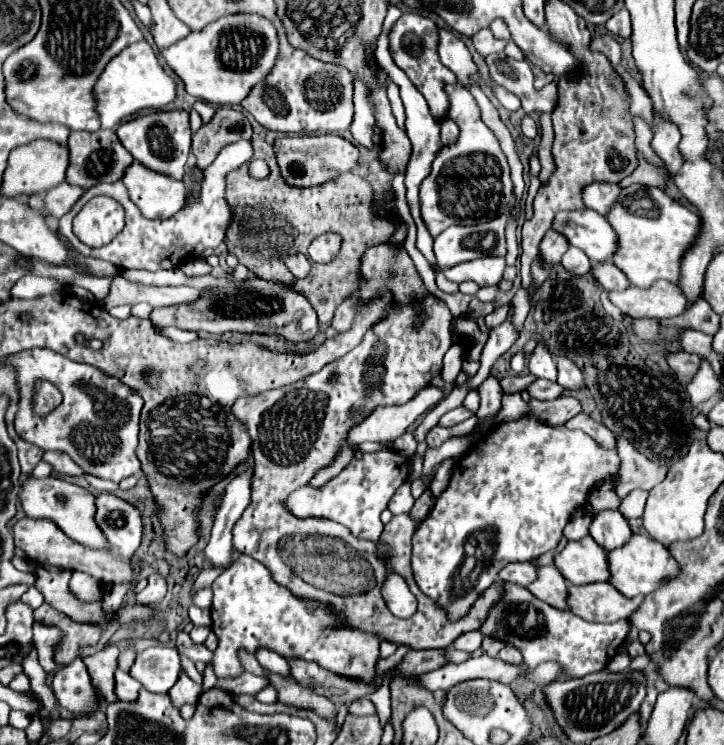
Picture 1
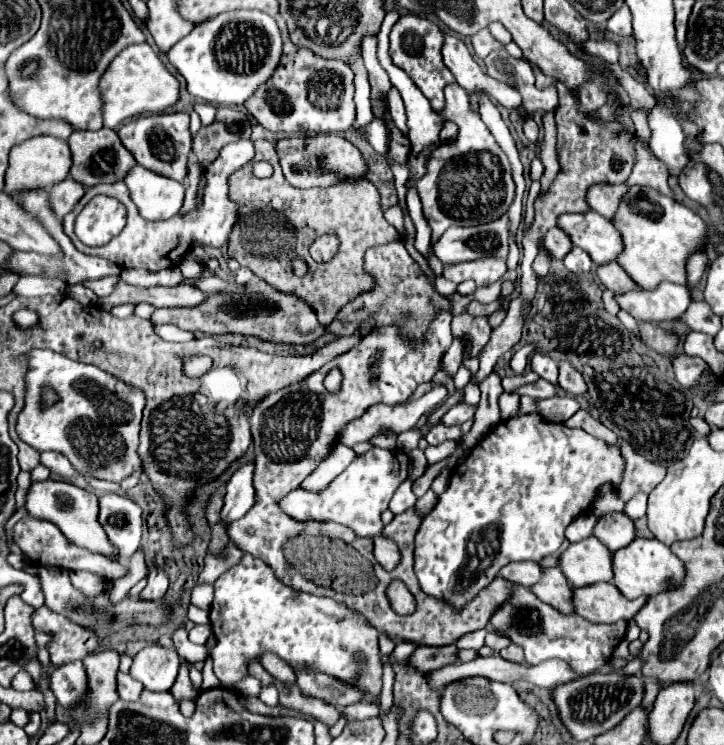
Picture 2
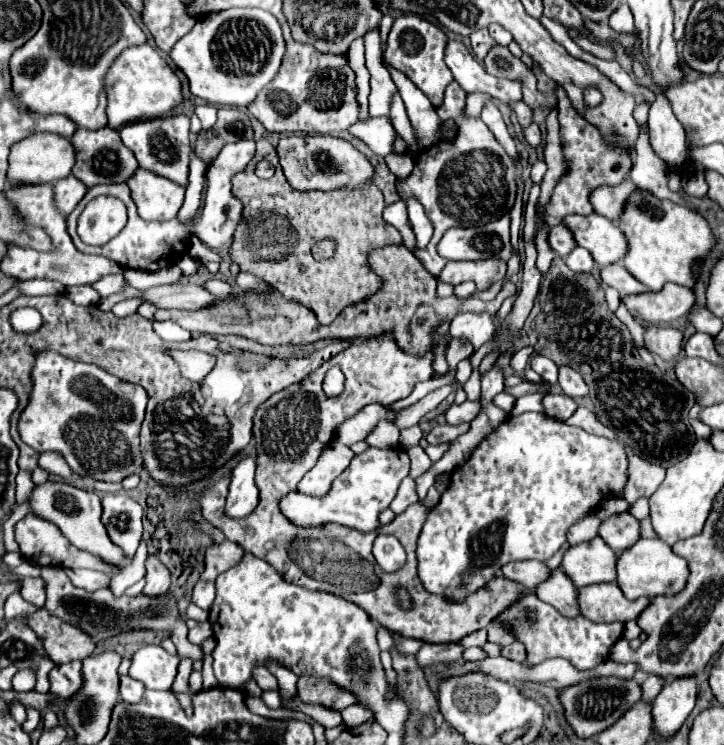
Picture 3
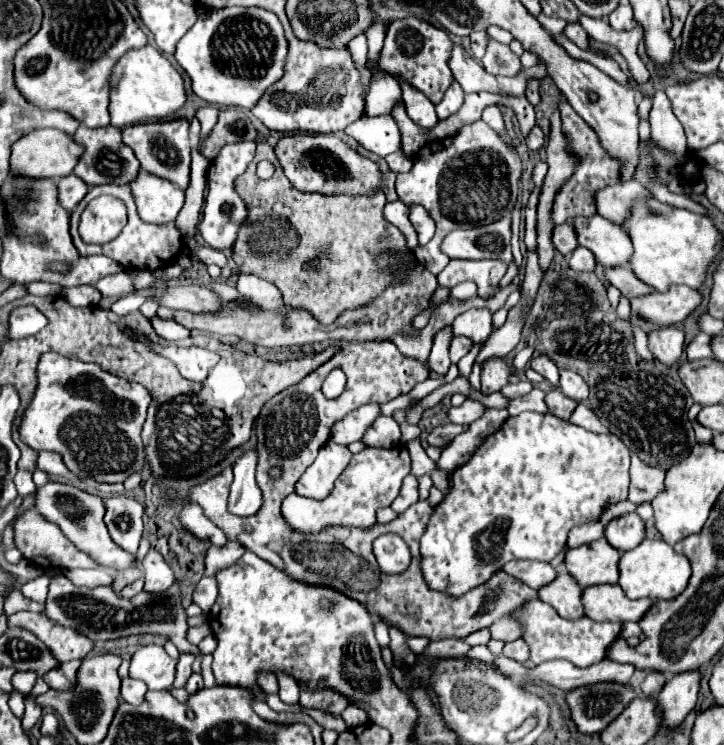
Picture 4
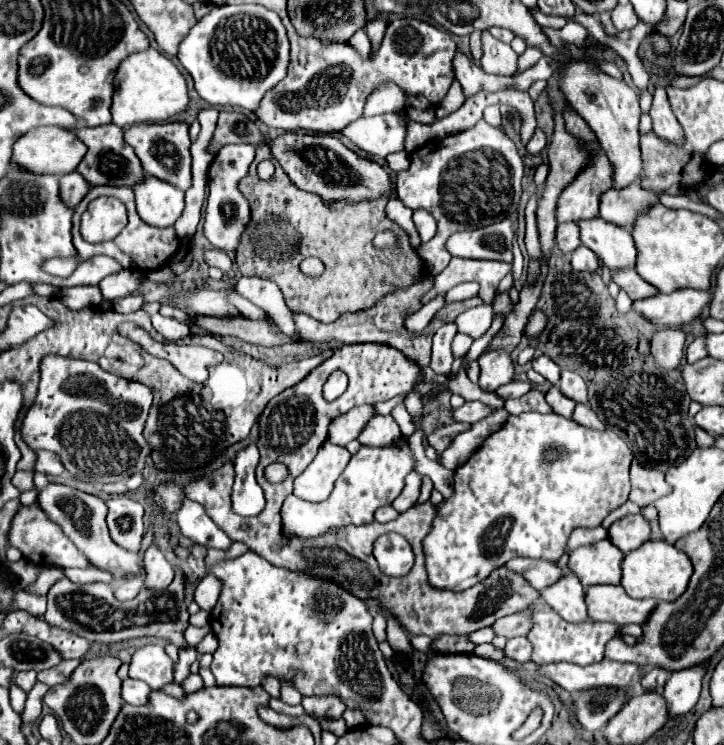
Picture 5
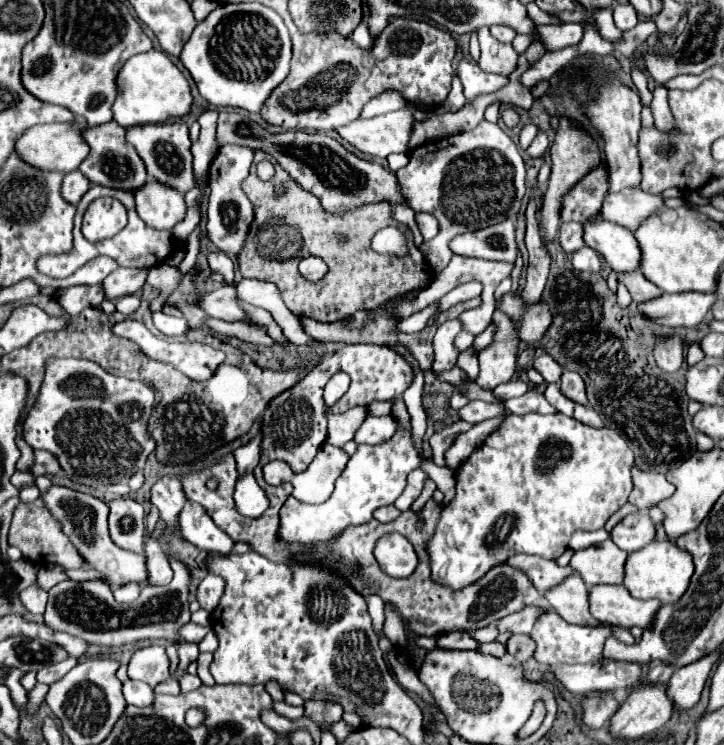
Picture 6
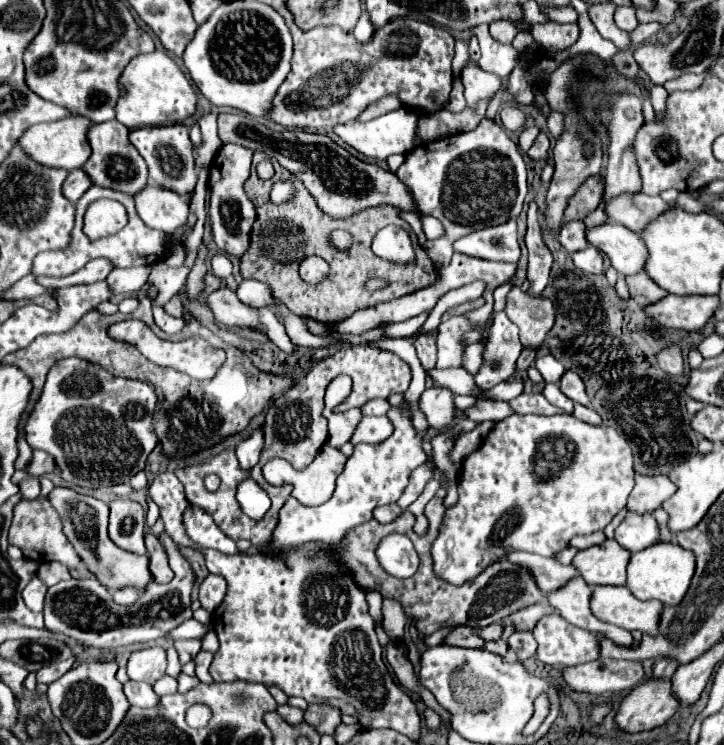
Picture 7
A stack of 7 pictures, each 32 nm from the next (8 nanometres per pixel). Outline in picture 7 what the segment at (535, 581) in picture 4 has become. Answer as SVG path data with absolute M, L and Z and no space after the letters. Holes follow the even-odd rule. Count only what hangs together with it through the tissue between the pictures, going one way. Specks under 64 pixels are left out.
M508 552L506 558L514 564L524 564L536 576L536 582L546 594L560 590L568 580L578 576L574 566L564 566L556 558L546 558L530 552Z

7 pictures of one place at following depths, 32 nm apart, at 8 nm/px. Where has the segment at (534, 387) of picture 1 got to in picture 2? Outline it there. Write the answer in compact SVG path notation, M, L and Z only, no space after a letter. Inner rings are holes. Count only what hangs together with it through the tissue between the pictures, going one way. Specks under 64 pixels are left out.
M538 380L538 382L534 382L534 384L524 384L524 386L520 386L520 388L516 388L514 390L516 394L520 394L520 396L534 396L534 398L544 398L544 396L554 396L556 394L556 388L554 388L554 384L548 384L546 380Z

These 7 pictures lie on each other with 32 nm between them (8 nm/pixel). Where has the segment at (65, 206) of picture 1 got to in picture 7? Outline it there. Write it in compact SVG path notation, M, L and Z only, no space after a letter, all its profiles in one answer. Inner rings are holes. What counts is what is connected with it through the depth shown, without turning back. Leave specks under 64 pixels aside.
M78 168L78 170L72 170L72 172L68 174L62 190L64 190L64 196L66 196L70 202L76 202L90 186L92 186L92 182L90 182L88 174L86 174L82 168Z

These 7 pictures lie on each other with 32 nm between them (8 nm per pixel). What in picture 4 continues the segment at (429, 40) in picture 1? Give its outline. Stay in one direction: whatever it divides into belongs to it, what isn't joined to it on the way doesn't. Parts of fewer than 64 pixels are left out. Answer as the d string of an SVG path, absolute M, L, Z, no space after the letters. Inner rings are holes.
M414 16L396 18L390 22L386 30L384 46L380 50L380 58L376 60L376 64L380 70L390 70L392 76L402 78L410 86L416 86L416 90L424 90L424 96L430 98L430 102L440 102L454 80L448 66L448 56L452 54L452 48L448 48L448 44L454 46L446 30L436 28Z

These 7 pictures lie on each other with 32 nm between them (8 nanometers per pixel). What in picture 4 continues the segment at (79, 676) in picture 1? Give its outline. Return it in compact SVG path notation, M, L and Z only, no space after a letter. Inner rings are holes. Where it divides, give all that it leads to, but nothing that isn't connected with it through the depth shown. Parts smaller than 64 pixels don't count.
M70 660L62 662L50 672L42 676L42 680L52 688L52 690L68 690L76 682L76 668L80 668L80 660Z

